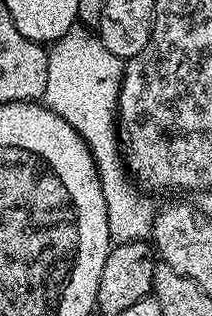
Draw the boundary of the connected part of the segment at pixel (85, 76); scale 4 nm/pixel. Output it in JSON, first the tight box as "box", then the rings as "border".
{"box":[42,27,154,245],"border":[[[74,27],[48,49],[46,91],[42,98],[42,103],[54,111],[54,115],[66,119],[66,123],[70,123],[70,127],[74,127],[77,135],[88,144],[92,158],[96,160],[96,170],[100,172],[110,235],[117,245],[148,241],[154,220],[154,208],[136,191],[137,186],[130,180],[130,174],[118,152],[116,104],[124,78],[124,66],[121,57],[106,51],[99,36],[91,28]]]}

